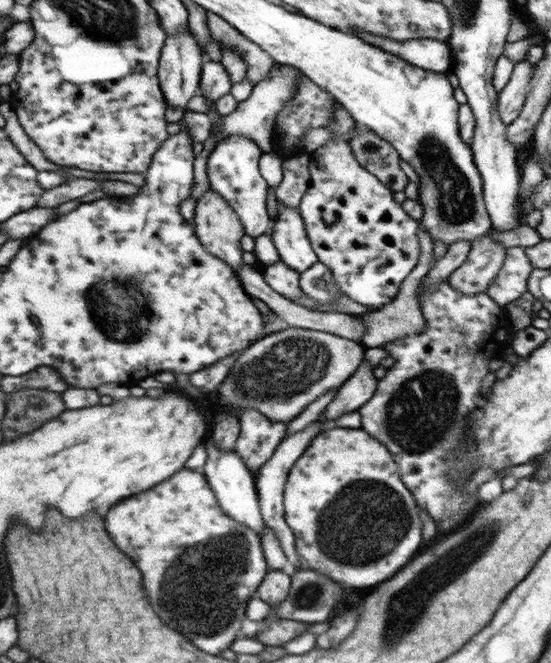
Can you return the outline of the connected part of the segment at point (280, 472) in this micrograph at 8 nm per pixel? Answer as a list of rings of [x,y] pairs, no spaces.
[[[318,420],[312,422],[308,427],[305,427],[302,431],[290,436],[288,439],[284,438],[281,445],[277,448],[277,451],[274,452],[274,455],[270,457],[270,459],[261,466],[261,470],[258,470],[254,475],[255,488],[259,498],[259,507],[263,521],[266,526],[271,528],[272,532],[274,532],[274,536],[276,536],[276,540],[280,542],[280,546],[282,546],[282,551],[284,552],[286,559],[294,564],[294,568],[298,568],[298,566],[304,568],[304,566],[299,555],[296,554],[294,533],[292,532],[290,525],[285,521],[285,485],[290,469],[294,466],[294,463],[309,448],[312,444],[312,440],[318,435],[318,432],[324,430],[324,428],[328,428],[326,422]]]

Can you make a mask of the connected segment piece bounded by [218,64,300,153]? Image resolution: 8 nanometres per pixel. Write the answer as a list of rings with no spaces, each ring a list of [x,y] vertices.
[[[274,64],[269,74],[253,87],[250,96],[239,102],[232,113],[222,116],[218,125],[218,141],[232,136],[244,136],[260,145],[262,153],[273,151],[271,137],[276,115],[284,107],[284,103],[288,103],[288,100],[292,99],[298,91],[297,74],[300,72],[293,67]]]

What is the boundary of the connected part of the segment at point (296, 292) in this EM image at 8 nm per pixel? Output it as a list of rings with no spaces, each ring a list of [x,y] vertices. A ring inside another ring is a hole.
[[[276,262],[270,266],[260,267],[263,272],[263,277],[268,285],[272,287],[278,294],[285,296],[287,299],[304,300],[302,289],[298,285],[299,276],[301,273],[292,270],[285,262]]]

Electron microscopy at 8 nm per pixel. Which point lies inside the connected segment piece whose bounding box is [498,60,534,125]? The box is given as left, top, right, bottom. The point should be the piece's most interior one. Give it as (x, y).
(511, 99)

